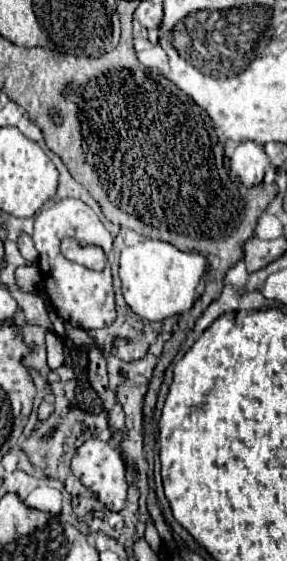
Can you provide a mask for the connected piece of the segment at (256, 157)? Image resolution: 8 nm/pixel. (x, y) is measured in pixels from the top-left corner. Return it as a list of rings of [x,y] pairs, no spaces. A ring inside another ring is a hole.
[[[251,140],[239,144],[231,156],[231,170],[243,180],[245,186],[261,184],[269,168],[271,168],[271,162],[263,146]]]

